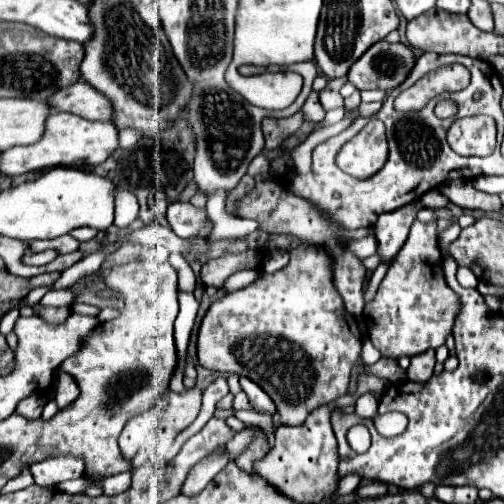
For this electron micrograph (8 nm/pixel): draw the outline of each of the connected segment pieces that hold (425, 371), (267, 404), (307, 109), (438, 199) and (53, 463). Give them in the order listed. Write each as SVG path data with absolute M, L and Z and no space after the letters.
M428 350L428 352L412 358L412 364L410 364L410 368L406 370L406 374L408 374L408 378L414 380L414 382L426 382L426 380L434 374L434 364L436 364L434 350Z
M246 376L240 378L240 384L242 384L242 390L248 394L248 398L250 398L250 402L252 402L254 406L258 406L258 408L262 408L262 410L266 410L266 412L270 412L270 414L276 412L274 402L270 400L270 396L268 396L258 384L254 384L254 382L252 382L250 378L246 378Z
M312 92L312 94L308 96L308 100L306 100L306 104L304 104L302 112L304 112L304 120L320 122L320 120L324 118L324 114L326 114L326 112L324 112L322 104L318 102L318 92Z
M436 190L426 192L426 194L420 198L420 202L422 202L424 206L428 206L428 208L446 208L446 206L450 204L450 200L448 200L444 194L436 194Z
M62 456L60 460L44 460L32 466L32 476L38 486L56 486L58 482L82 478L84 460L78 456Z

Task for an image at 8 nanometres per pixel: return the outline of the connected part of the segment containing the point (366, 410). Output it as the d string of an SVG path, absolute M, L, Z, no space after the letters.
M366 392L356 402L356 414L362 418L370 418L374 416L372 412L376 412L376 406L378 406L378 396L374 392Z

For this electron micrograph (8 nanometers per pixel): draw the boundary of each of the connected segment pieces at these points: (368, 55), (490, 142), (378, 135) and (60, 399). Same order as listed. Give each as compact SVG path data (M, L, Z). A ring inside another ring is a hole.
M380 40L352 64L346 76L358 90L392 90L406 80L414 60L410 46Z
M490 116L458 118L448 128L446 140L461 156L487 156L496 146L496 122Z
M370 121L336 156L336 164L354 178L374 176L388 157L388 142L382 121Z
M58 372L58 376L56 376L56 394L54 394L58 410L70 406L76 398L78 398L78 386L74 384L74 378L66 376L66 372Z

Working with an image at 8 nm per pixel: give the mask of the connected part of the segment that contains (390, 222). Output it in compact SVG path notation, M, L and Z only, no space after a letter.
M416 200L412 204L406 204L394 212L382 214L378 218L378 222L374 224L374 234L378 238L380 250L378 254L382 256L382 260L394 258L398 254L398 250L404 246L406 238L408 238L408 230L416 218L416 212L422 208L422 204Z

